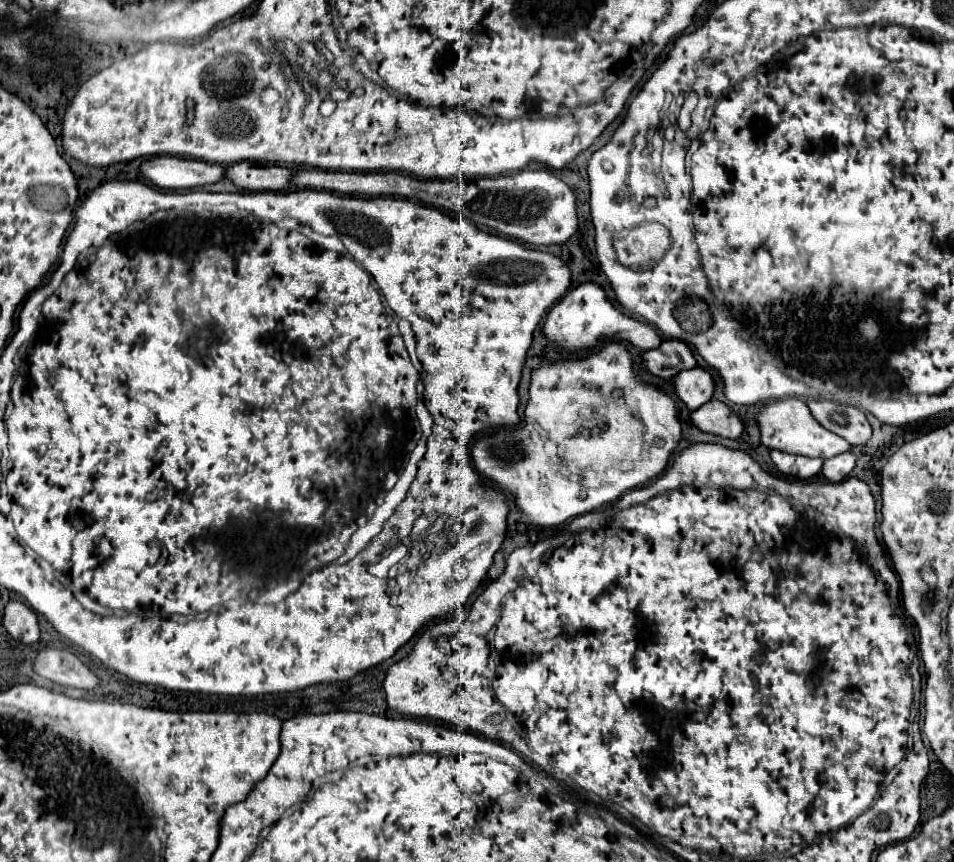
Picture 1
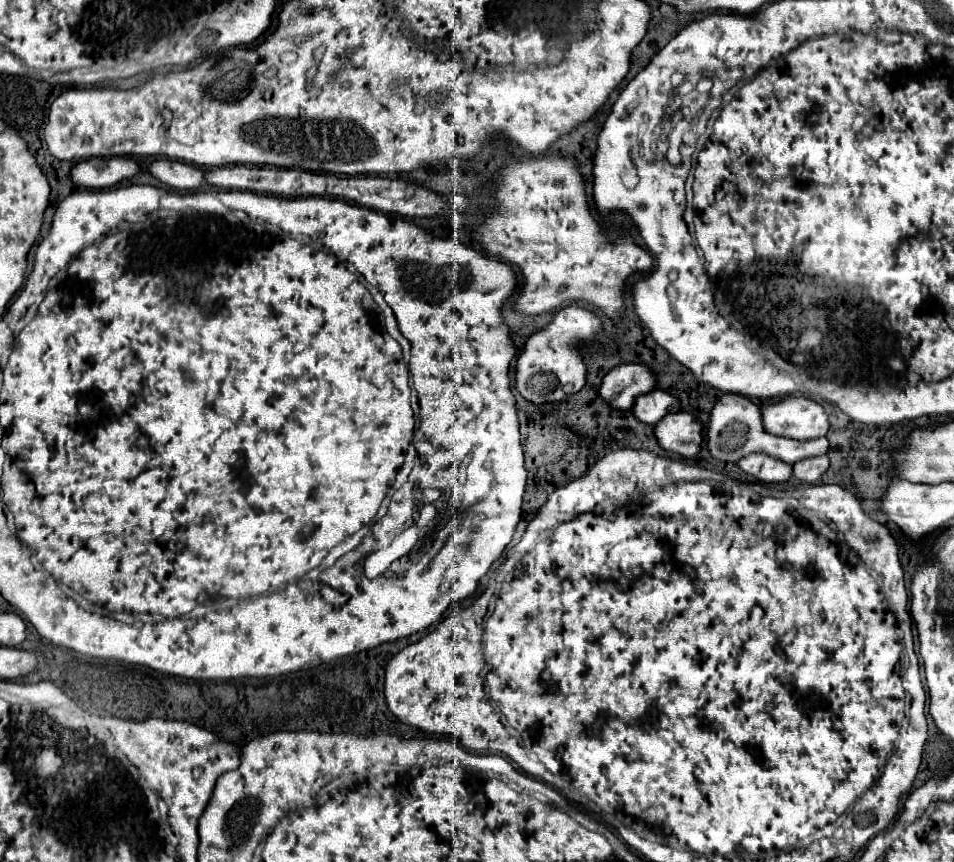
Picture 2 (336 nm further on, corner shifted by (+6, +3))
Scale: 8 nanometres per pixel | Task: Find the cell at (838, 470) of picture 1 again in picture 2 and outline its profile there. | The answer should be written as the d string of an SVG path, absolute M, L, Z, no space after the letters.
M825 454L815 456L815 458L805 458L805 460L793 464L793 476L801 482L815 484L827 472L827 468L829 468L829 458Z

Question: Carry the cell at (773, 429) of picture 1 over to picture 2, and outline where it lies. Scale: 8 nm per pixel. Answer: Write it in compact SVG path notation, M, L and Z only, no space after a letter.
M723 394L719 398L715 408L711 410L711 422L709 422L707 438L709 438L711 454L717 460L725 460L725 462L737 462L747 454L763 452L763 454L769 454L773 458L781 458L781 460L787 460L789 464L795 464L803 458L827 454L831 448L827 438L813 438L809 442L797 442L793 438L781 438L781 436L773 436L773 434L765 432L761 408L753 400L739 396L739 394Z

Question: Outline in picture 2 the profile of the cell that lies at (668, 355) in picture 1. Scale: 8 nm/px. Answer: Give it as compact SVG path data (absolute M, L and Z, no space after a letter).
M625 362L609 370L601 384L601 396L613 408L631 408L635 398L655 388L657 376L643 362Z

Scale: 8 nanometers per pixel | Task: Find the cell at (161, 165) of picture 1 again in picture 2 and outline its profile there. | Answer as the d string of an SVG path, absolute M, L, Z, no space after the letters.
M127 156L89 158L71 170L71 178L75 184L85 188L111 188L117 182L131 180L139 174L139 170L137 160Z

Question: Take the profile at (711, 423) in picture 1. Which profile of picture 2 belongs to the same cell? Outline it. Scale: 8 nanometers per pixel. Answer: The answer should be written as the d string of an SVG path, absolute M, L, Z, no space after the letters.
M689 412L667 414L657 426L655 436L665 450L677 452L685 458L693 458L701 450L703 424L697 416Z

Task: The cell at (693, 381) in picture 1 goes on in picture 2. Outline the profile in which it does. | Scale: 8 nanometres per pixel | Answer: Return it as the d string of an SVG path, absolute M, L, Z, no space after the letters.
M651 390L635 400L633 412L645 424L657 424L663 416L681 410L681 400L665 390Z

